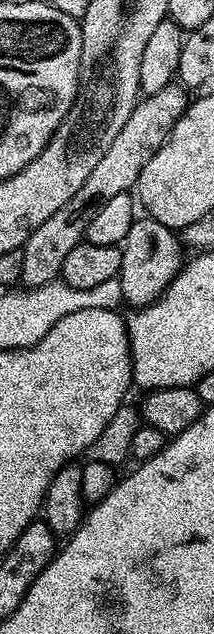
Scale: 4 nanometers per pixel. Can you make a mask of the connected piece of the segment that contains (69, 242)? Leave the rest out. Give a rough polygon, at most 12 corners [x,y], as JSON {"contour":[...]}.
{"contour":[[189,94],[137,100],[90,179],[24,244],[21,286],[60,277],[96,207],[129,192]]}

